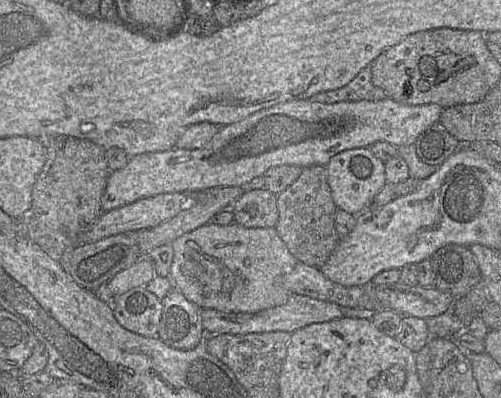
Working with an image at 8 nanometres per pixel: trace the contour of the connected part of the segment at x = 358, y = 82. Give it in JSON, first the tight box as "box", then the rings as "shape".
{"box":[309,65,387,103],"shape":[[[370,65],[363,68],[345,86],[331,91],[319,92],[309,99],[312,102],[336,103],[341,101],[380,101],[387,98],[386,93],[371,82]]]}

